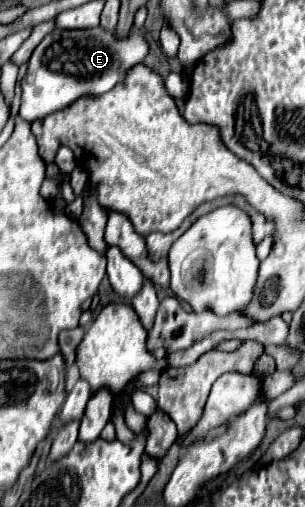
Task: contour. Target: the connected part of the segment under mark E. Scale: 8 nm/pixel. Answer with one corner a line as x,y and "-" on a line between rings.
103,27
93,29
53,29
35,47
27,73
21,79
21,107
19,115
27,121
47,117
71,105
81,95
101,95
113,89
127,69
141,63
147,55
147,41
131,33
129,39
115,41
113,31

